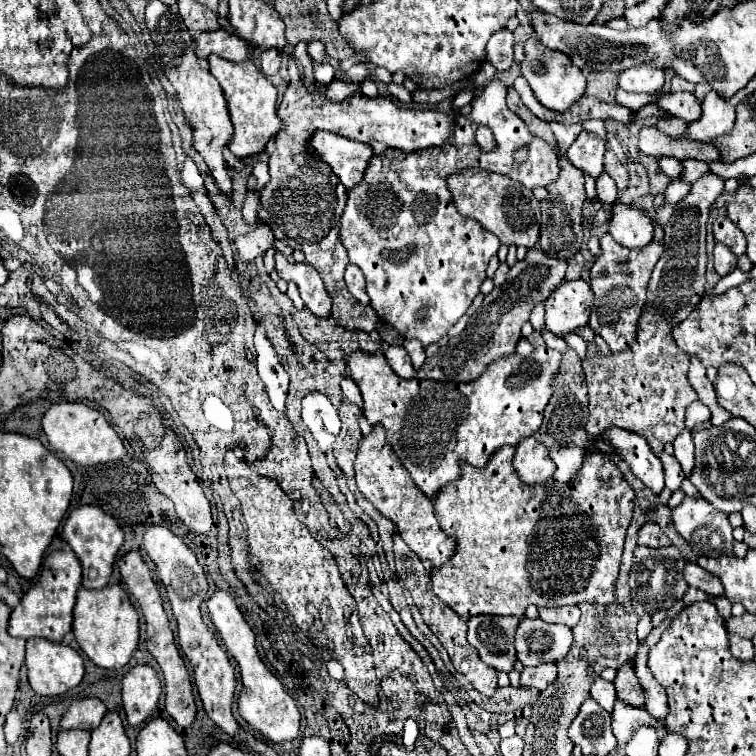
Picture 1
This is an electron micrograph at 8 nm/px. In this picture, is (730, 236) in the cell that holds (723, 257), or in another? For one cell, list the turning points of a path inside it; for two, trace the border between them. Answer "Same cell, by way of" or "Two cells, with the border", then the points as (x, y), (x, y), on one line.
Two cells, with the border (716, 242), (723, 243), (724, 245), (726, 245), (726, 247), (729, 247), (730, 251), (733, 251), (734, 255), (736, 255), (736, 257), (738, 258)

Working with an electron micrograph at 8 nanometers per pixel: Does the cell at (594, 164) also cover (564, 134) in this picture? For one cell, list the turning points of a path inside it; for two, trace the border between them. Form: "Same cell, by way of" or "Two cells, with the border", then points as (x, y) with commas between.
Two cells, with the border (565, 153), (568, 152), (570, 145), (574, 143), (574, 141), (578, 138), (578, 135), (580, 135), (580, 133), (583, 130)

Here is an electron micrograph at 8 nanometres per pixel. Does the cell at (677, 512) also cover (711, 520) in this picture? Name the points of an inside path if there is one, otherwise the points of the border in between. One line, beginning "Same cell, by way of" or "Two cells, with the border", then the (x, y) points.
Same cell, by way of (694, 523)

